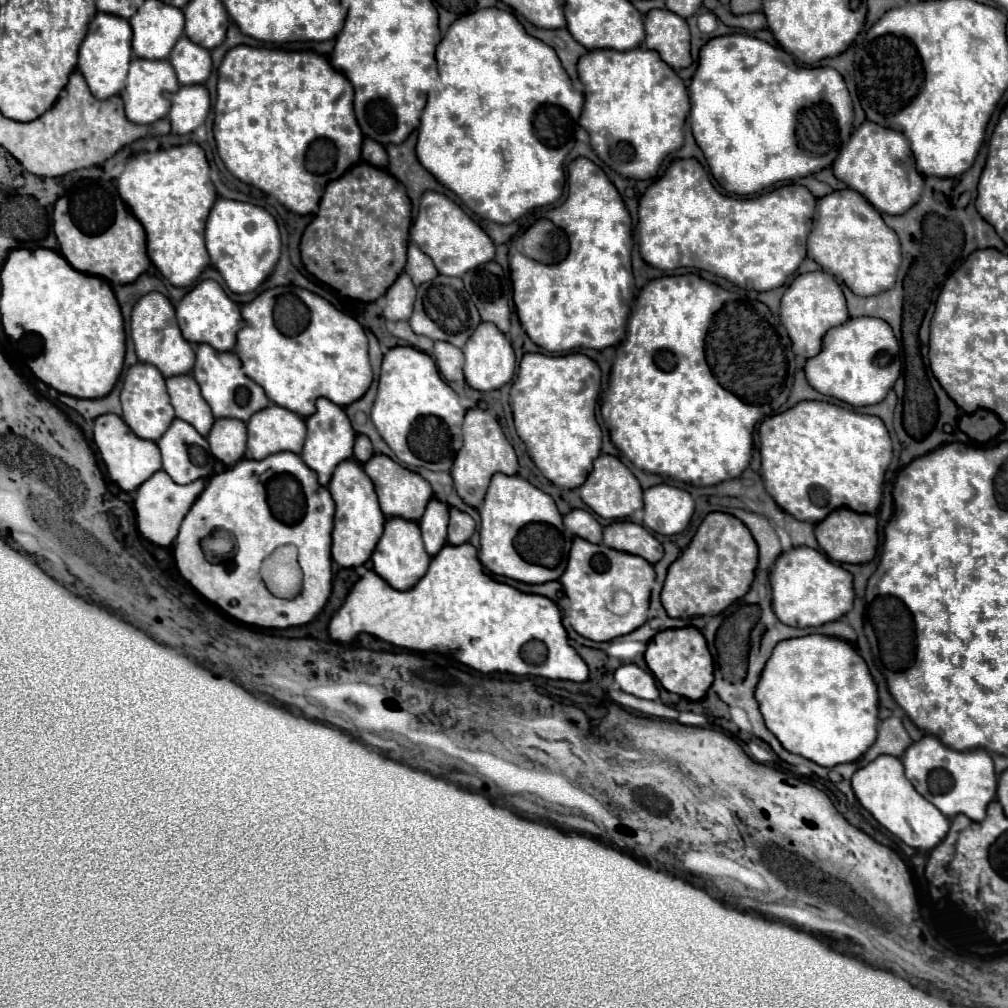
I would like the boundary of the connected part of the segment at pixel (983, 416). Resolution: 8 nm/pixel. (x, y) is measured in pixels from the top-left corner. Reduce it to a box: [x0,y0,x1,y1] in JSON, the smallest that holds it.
[960,410,1002,442]

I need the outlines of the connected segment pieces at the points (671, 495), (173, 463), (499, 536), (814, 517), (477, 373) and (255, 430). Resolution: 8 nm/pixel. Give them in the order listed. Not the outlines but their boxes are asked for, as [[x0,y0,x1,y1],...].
[[644,484,694,536],[158,420,214,484],[478,474,568,584],[759,400,892,524],[462,322,516,392],[248,404,306,460]]

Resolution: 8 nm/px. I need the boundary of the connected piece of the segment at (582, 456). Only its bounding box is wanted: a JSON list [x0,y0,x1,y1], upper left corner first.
[510,354,602,488]

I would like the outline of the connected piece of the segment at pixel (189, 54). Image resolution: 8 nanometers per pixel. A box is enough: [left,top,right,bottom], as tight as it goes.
[170,36,212,86]

